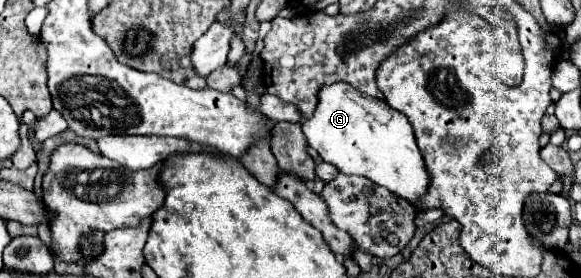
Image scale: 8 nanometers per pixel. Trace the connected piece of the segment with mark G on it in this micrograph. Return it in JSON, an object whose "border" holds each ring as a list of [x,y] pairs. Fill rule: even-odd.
{"border":[[[331,83],[319,89],[319,103],[311,119],[303,121],[303,133],[307,137],[307,143],[319,153],[319,157],[325,163],[335,165],[341,173],[353,173],[353,175],[363,175],[371,179],[377,185],[387,187],[395,195],[401,195],[409,203],[417,203],[417,199],[427,191],[427,171],[423,167],[423,157],[421,151],[415,143],[413,127],[407,121],[407,117],[393,107],[389,107],[385,101],[365,95],[357,91],[349,83]]]}

